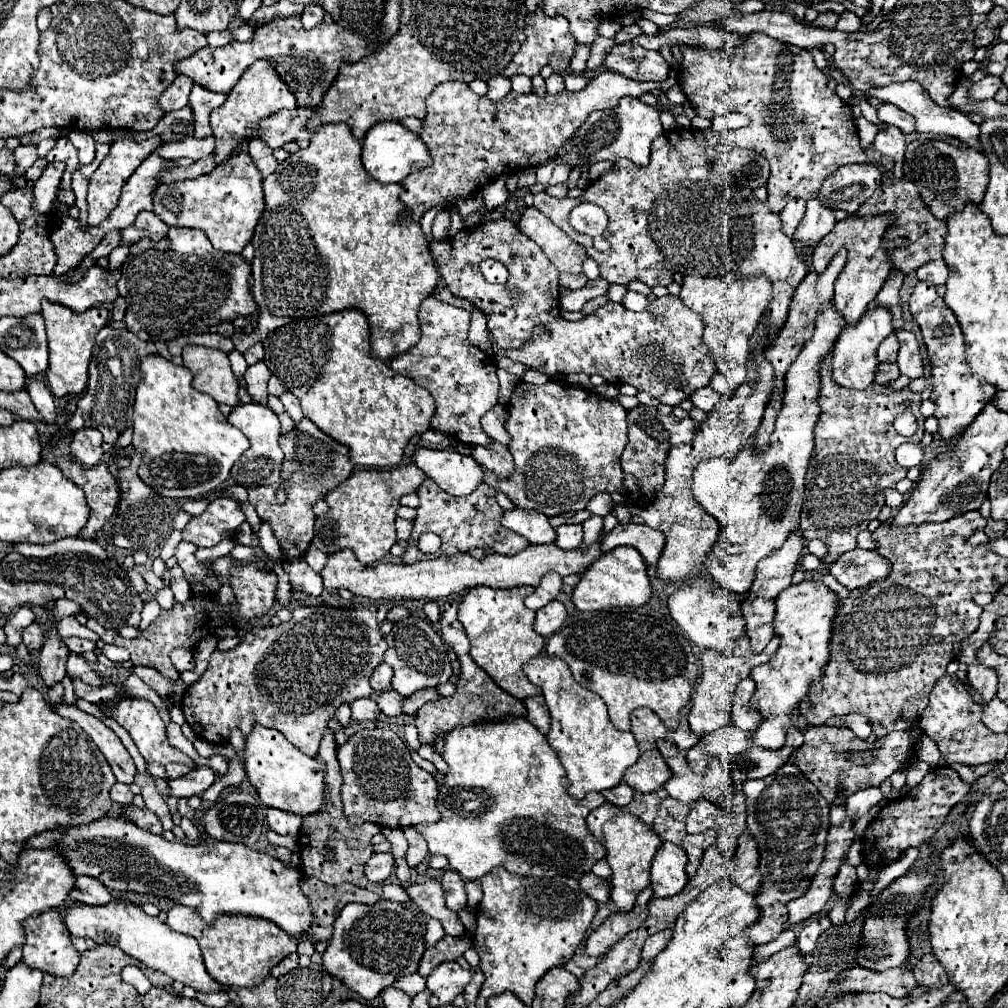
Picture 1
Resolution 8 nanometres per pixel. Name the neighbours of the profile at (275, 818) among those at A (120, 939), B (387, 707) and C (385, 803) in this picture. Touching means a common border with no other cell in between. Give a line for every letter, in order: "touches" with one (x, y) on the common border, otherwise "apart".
A: apart
B: apart
C: apart

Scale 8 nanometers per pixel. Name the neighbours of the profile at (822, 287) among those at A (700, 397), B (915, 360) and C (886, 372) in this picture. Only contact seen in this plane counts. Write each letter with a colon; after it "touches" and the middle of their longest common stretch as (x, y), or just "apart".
A: apart
B: apart
C: apart

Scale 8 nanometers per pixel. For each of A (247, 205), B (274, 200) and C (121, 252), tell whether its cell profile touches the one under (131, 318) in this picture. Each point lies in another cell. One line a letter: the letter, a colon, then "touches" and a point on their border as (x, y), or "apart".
A: touches (207, 239)
B: touches (251, 290)
C: touches (126, 257)

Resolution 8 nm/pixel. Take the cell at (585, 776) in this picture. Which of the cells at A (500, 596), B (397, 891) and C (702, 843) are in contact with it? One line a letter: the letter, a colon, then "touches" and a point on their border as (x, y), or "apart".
A: touches (527, 676)
B: apart
C: apart

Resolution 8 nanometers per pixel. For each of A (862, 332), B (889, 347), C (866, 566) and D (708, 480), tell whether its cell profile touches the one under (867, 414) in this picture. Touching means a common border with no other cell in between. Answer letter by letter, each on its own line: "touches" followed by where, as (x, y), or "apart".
A: touches (842, 385)
B: apart
C: touches (841, 554)
D: touches (813, 436)

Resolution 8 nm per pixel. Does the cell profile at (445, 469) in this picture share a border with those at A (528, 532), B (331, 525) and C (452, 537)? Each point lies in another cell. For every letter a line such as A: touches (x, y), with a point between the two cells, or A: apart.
A: apart
B: touches (419, 469)
C: touches (450, 493)

